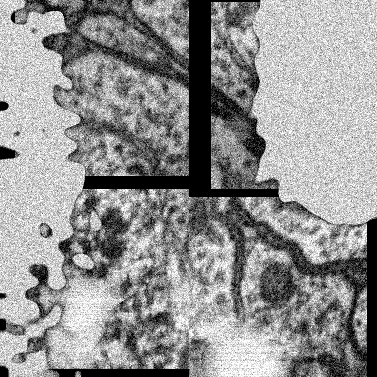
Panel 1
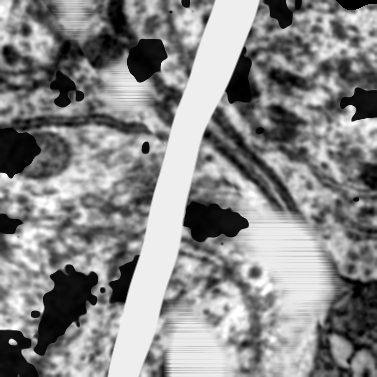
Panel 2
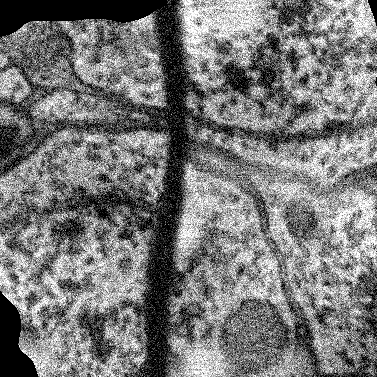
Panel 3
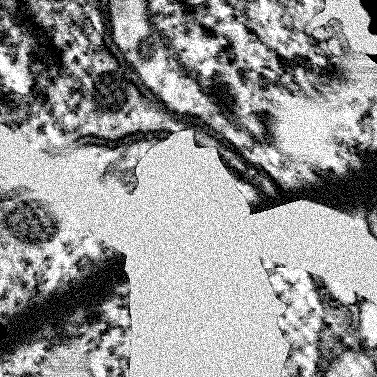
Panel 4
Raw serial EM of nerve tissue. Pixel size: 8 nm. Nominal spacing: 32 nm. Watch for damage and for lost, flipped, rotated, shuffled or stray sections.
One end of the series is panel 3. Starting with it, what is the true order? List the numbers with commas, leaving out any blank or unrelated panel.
3, 1, 2, 4

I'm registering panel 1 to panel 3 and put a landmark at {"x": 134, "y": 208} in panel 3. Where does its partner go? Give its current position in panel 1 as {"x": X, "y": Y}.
{"x": 130, "y": 149}

